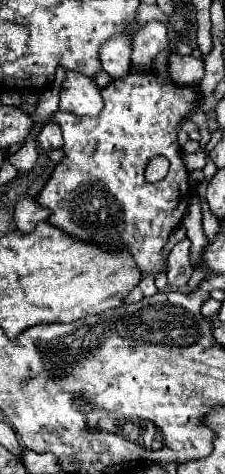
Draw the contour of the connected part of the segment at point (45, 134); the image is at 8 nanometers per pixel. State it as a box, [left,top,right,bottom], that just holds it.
[39,121,63,151]

